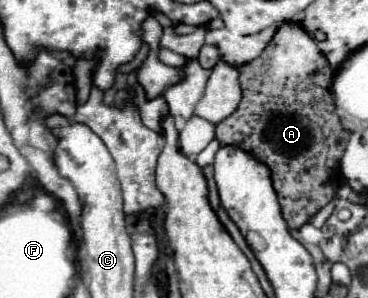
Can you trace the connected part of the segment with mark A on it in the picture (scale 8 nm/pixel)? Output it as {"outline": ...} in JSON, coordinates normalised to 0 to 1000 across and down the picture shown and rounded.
{"outline":[[[793,74],[755,81],[750,121],[712,174],[712,188],[652,221],[647,242],[658,282],[658,336],[647,362],[630,376],[630,389],[609,396],[587,423],[587,470],[598,477],[598,490],[658,497],[663,510],[685,517],[701,544],[734,564],[739,617],[766,691],[766,725],[783,765],[804,772],[908,664],[908,631],[902,617],[891,617],[891,604],[908,577],[908,557],[929,530],[951,463],[951,443],[929,430],[908,376],[908,336],[897,322],[908,242],[897,235],[880,181],[859,154],[859,134]]]}

